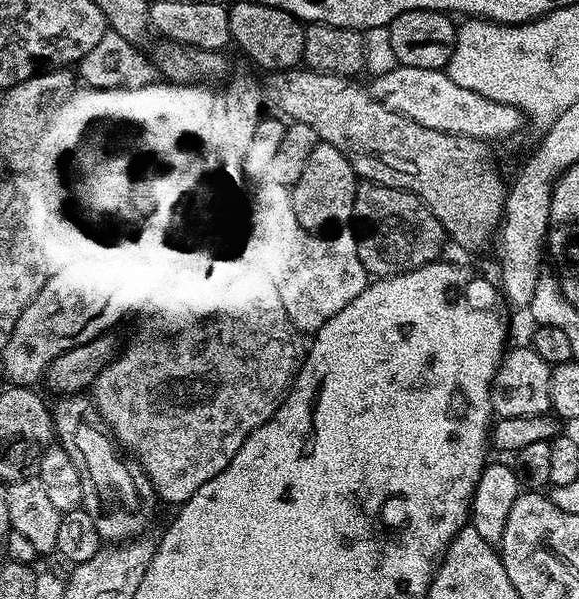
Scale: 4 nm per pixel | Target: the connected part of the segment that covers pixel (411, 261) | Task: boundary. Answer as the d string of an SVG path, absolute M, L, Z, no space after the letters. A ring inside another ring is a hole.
M360 182L355 189L354 222L357 226L359 240L359 256L361 265L365 265L368 276L386 277L400 275L423 267L426 263L434 263L440 258L445 244L445 232L441 221L425 206L412 191L402 191L396 187L386 187L380 183Z

